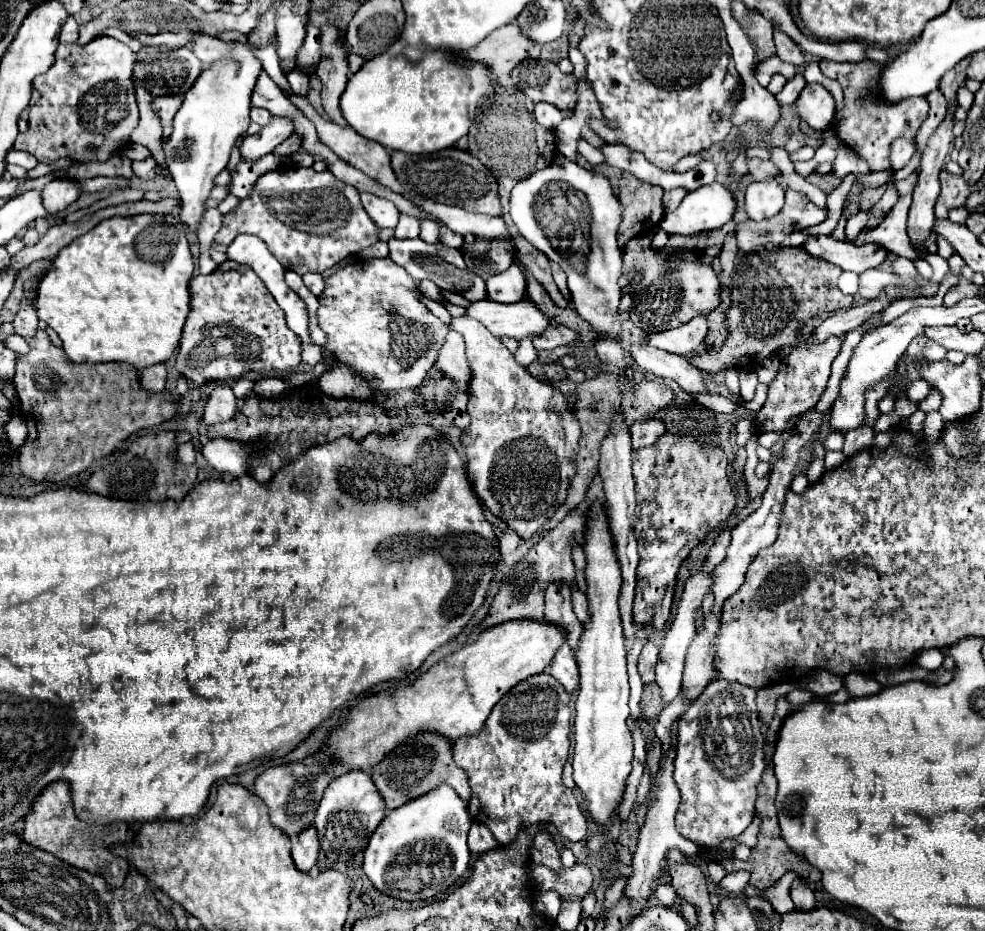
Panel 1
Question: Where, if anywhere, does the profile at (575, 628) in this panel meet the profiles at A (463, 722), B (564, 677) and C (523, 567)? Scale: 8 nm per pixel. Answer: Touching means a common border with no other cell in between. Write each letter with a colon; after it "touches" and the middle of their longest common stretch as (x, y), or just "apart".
A: touches (559, 625)
B: touches (570, 646)
C: touches (545, 592)

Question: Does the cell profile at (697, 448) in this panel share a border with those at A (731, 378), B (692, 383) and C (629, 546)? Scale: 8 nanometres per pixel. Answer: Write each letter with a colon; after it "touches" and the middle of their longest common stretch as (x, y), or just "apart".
A: apart
B: apart
C: touches (635, 539)

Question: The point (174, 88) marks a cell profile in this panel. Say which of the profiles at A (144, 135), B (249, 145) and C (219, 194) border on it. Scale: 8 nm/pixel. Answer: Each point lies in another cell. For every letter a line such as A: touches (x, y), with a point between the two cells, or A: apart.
A: touches (144, 88)
B: apart
C: apart

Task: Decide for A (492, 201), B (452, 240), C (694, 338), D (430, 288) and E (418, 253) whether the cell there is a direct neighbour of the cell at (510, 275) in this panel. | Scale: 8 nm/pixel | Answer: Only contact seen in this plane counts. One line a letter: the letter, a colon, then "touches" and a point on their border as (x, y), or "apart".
A: apart
B: apart
C: apart
D: apart
E: touches (486, 289)

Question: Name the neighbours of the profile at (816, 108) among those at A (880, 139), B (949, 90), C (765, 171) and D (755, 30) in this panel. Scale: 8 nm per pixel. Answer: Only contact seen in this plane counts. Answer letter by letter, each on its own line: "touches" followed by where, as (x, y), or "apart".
A: touches (832, 119)
B: apart
C: apart
D: apart

